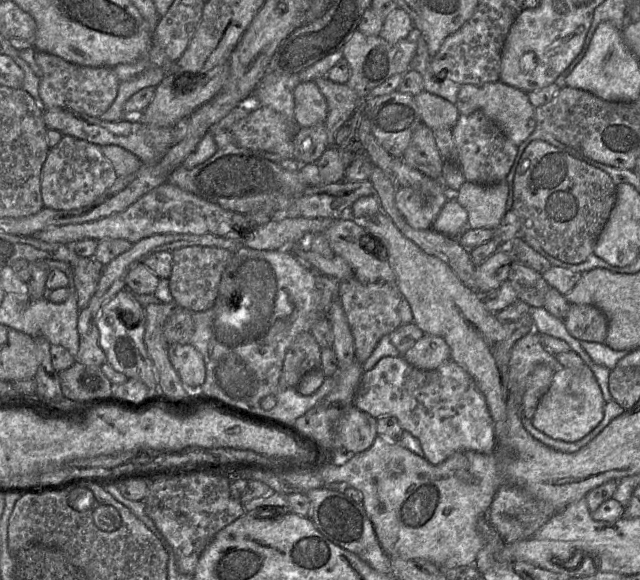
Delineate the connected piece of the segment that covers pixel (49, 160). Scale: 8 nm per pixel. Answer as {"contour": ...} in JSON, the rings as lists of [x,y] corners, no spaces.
{"contour":[[[63,135],[61,141],[49,150],[41,173],[41,195],[45,208],[55,210],[74,210],[92,204],[111,188],[118,175],[101,150],[101,146],[78,139],[70,135]]]}

